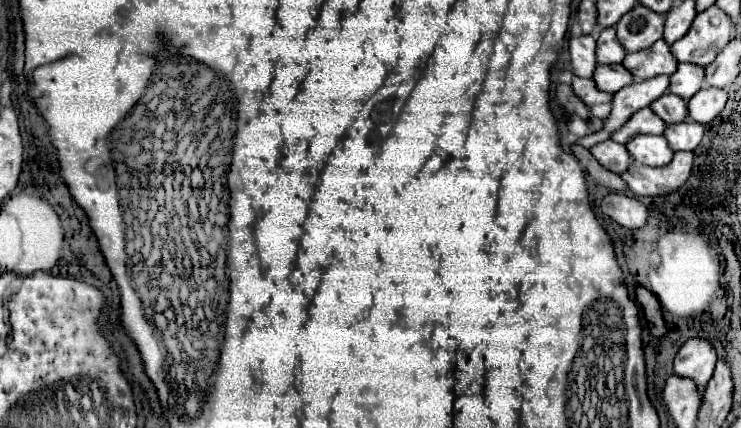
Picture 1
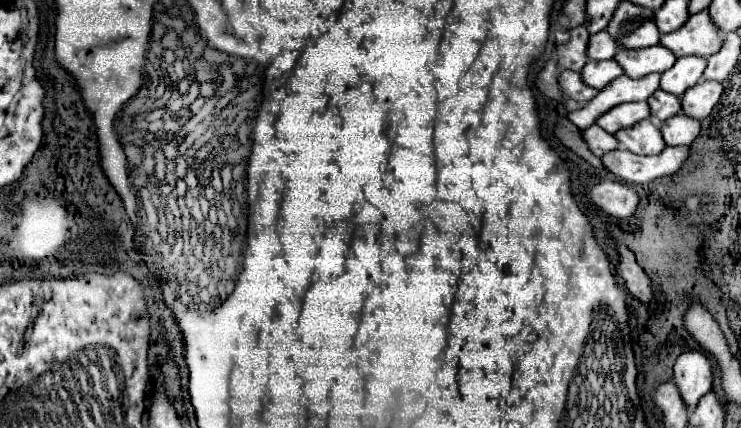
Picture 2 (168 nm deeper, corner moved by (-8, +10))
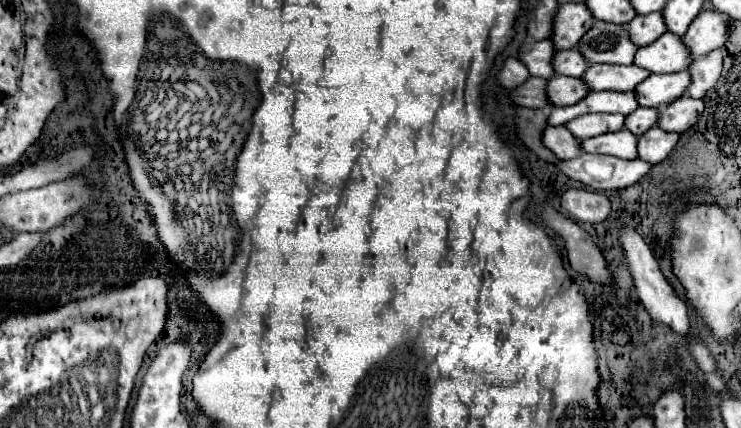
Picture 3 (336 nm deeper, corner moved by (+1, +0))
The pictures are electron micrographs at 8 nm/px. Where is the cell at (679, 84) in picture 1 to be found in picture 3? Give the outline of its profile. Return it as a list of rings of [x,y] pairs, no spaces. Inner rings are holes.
[[[687,70],[673,72],[673,74],[651,74],[635,88],[635,98],[639,106],[643,108],[659,108],[667,102],[673,102],[675,98],[683,96],[687,86],[691,82],[691,76]]]

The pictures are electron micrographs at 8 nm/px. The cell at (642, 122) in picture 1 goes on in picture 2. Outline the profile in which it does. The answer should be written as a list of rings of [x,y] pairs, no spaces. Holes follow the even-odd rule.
[[[628,102],[628,104],[620,104],[620,106],[612,108],[608,114],[600,116],[600,120],[596,124],[602,126],[606,132],[616,134],[618,130],[630,128],[650,116],[652,116],[652,112],[650,112],[648,102]]]

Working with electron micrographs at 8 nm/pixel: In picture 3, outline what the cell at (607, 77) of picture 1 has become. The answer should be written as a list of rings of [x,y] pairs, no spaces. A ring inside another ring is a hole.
[[[553,76],[547,80],[545,88],[547,100],[551,106],[571,106],[589,94],[587,86],[579,78]]]

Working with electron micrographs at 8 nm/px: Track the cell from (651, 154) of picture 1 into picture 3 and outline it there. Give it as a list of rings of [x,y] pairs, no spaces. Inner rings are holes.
[[[623,128],[619,132],[587,138],[581,142],[581,148],[583,152],[589,152],[589,154],[609,154],[609,156],[617,156],[625,160],[635,160],[637,158],[635,142],[637,138],[629,130]]]

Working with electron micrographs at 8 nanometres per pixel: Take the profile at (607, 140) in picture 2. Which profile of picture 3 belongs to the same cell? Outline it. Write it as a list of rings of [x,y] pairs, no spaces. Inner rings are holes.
[[[547,126],[543,130],[543,146],[549,148],[559,160],[571,160],[575,156],[579,156],[579,140],[569,134],[569,130],[565,126]]]

